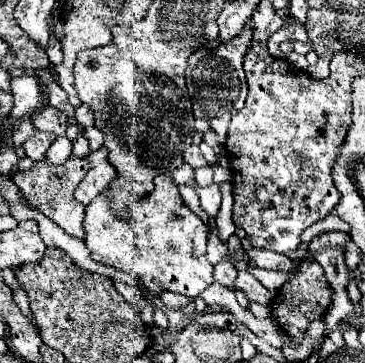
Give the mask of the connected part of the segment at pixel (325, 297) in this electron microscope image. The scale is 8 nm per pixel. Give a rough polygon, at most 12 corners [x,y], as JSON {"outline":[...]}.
{"outline":[[307,259],[271,301],[295,343],[331,307],[333,289]]}

